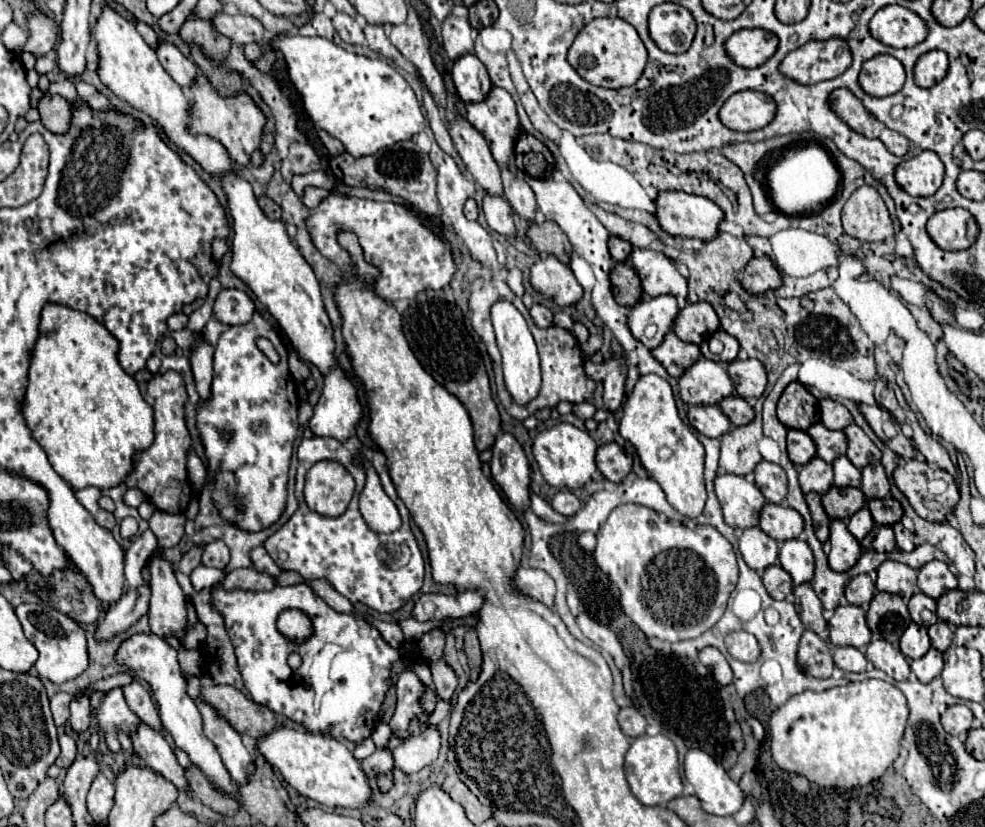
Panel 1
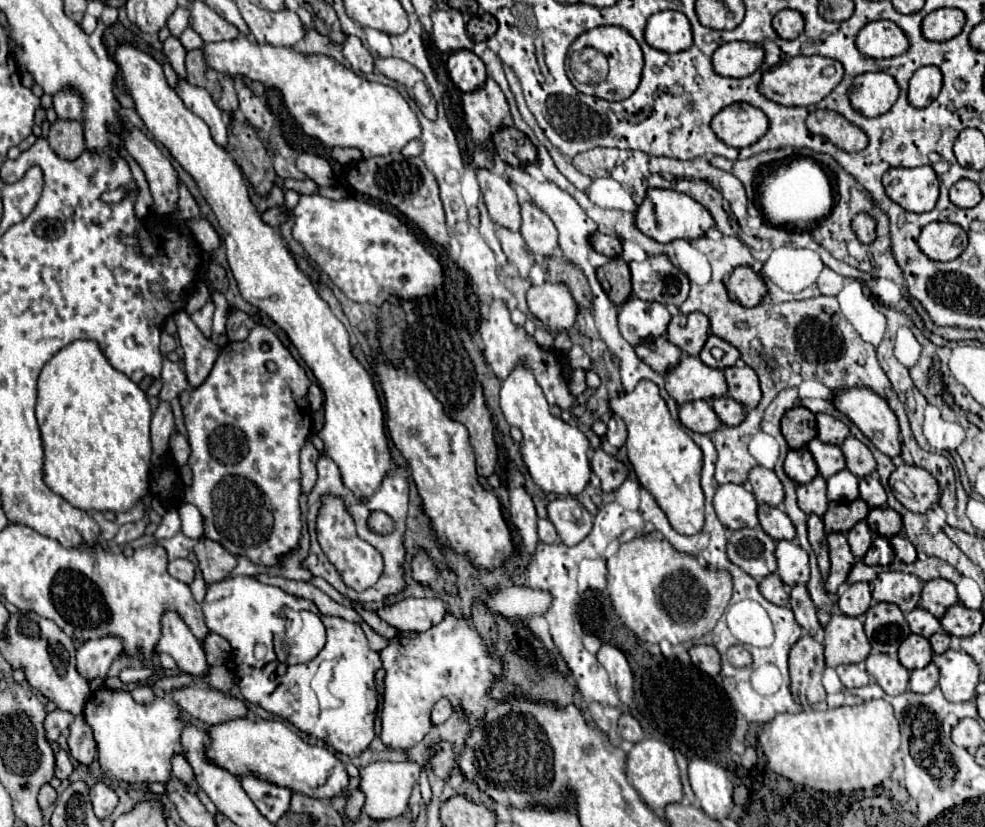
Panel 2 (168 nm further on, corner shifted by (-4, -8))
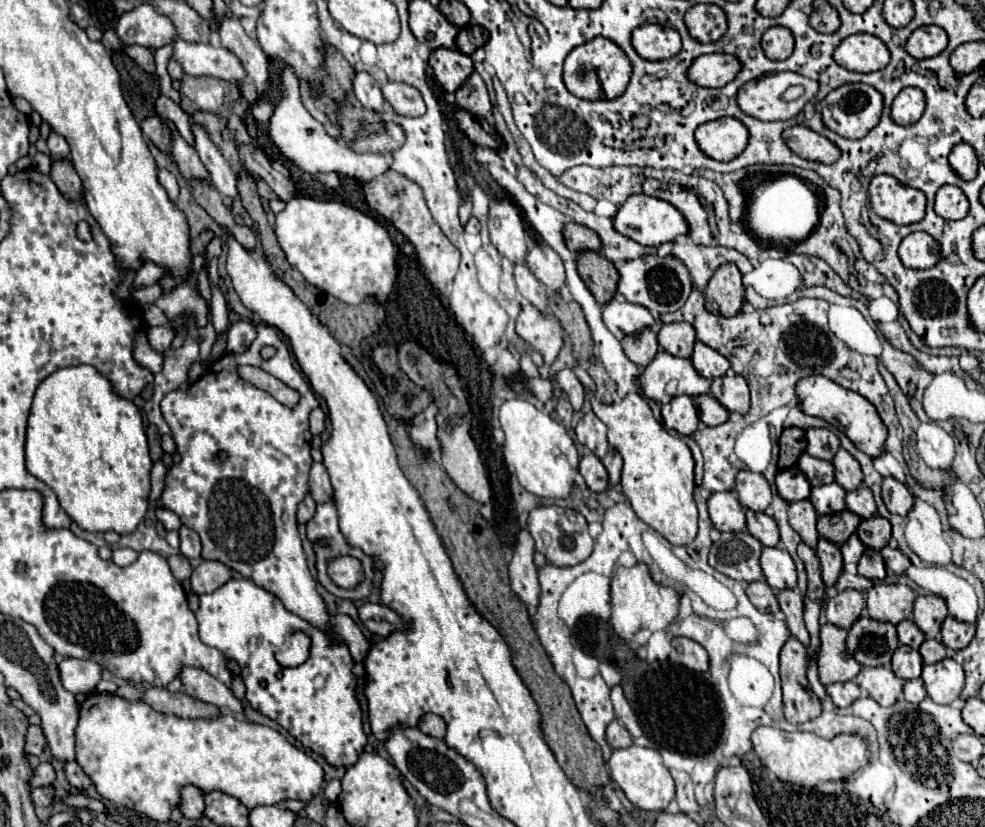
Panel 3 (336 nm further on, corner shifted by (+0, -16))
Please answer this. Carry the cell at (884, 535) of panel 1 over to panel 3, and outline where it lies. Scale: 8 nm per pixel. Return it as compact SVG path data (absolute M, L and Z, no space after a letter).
M865 548L861 560L859 560L859 574L865 576L865 578L871 578L871 580L883 580L887 570L885 570L885 564L883 564L883 558L877 550L871 550L871 548Z

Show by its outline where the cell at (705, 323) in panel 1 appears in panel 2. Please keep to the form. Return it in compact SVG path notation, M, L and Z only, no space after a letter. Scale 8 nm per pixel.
M701 312L677 314L667 326L667 338L685 354L697 356L709 336L709 320Z

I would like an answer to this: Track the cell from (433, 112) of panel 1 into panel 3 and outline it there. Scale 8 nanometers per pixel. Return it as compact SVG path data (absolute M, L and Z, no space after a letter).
M387 80L381 86L381 92L385 100L403 116L423 116L425 114L425 102L421 98L421 92L415 86L409 86L405 82L391 82Z

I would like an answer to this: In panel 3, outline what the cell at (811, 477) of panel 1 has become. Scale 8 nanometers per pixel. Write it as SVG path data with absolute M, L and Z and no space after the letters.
M797 500L789 504L789 524L793 526L795 532L799 532L805 544L809 544L811 548L817 546L817 540L819 540L817 528L815 528L817 512L809 500Z

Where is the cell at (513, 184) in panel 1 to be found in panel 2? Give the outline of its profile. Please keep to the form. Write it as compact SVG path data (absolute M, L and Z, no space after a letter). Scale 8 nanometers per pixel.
M531 202L521 204L521 216L523 216L521 236L527 242L529 250L543 258L553 256L559 248L559 242L557 228L553 226L551 218Z

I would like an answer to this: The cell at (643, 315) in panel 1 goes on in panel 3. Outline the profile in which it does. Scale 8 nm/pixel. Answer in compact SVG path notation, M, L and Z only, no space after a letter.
M615 296L609 304L603 306L603 322L617 340L623 340L629 334L639 334L645 328L657 326L657 320L647 308L631 304L621 296Z

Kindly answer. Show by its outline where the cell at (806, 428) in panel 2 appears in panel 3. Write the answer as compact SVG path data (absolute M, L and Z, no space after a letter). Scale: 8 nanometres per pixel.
M785 428L781 438L779 438L779 468L791 468L795 466L795 462L799 460L799 456L805 452L807 448L807 438L805 438L805 430L801 428Z

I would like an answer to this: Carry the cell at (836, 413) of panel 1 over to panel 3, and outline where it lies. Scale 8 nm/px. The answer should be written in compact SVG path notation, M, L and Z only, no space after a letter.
M809 428L807 430L807 452L815 458L833 460L835 452L841 448L837 436L827 428Z

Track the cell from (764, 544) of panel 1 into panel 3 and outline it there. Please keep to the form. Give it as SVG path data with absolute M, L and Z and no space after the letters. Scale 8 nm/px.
M723 532L719 536L719 540L713 542L711 552L709 552L709 564L719 570L721 574L737 580L737 582L755 582L755 580L763 580L763 570L759 564L761 558L761 550L763 544L753 538L749 532Z

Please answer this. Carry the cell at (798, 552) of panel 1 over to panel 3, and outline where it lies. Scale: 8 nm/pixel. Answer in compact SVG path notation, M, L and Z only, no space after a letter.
M779 546L763 548L761 568L763 568L767 584L775 592L779 592L783 588L797 586L797 568L795 568L795 562L785 548L779 548Z

